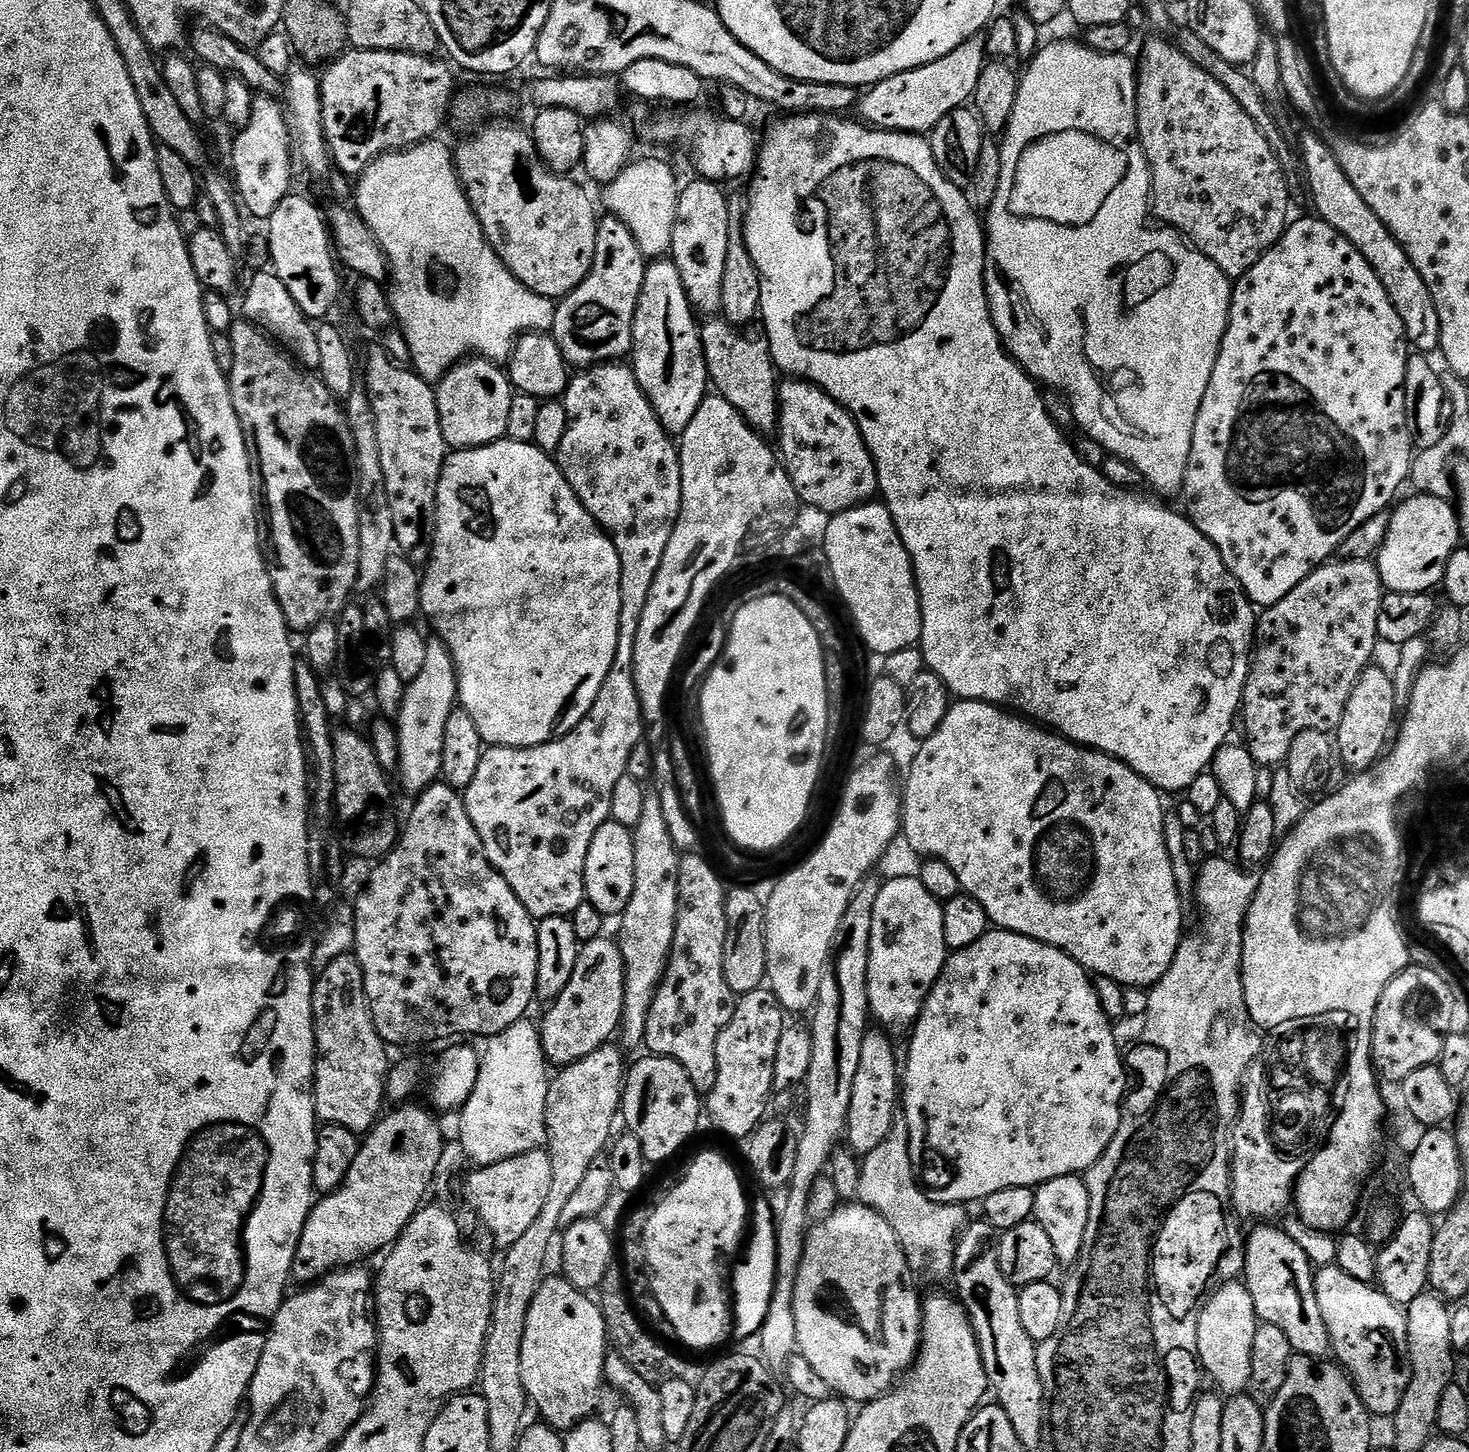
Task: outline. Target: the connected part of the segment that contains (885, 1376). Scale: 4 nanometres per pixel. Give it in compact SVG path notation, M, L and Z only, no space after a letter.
M847 1204L808 1229L798 1282L794 1286L794 1326L799 1355L814 1366L822 1382L837 1397L848 1402L857 1400L857 1405L863 1406L869 1400L888 1395L915 1362L920 1351L924 1314L922 1295L916 1289L917 1277L898 1238L894 1238L890 1222L865 1204Z

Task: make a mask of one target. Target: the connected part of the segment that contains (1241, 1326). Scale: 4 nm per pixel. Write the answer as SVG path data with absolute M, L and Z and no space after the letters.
M1244 1283L1224 1284L1216 1293L1214 1292L1207 1297L1206 1303L1198 1312L1196 1355L1207 1379L1209 1376L1217 1384L1213 1385L1225 1397L1231 1398L1249 1391L1252 1382L1250 1354L1254 1350L1254 1334L1258 1321L1254 1310L1254 1298L1250 1298L1248 1287Z

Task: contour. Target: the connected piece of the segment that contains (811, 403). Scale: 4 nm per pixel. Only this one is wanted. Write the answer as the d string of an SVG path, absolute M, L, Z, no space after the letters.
M795 378L785 381L778 388L778 452L801 501L827 514L869 503L878 492L876 467L856 419L817 384Z

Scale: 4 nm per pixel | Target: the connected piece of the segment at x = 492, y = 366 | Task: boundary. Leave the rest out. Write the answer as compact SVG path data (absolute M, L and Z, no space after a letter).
M464 358L441 377L435 390L438 418L444 443L449 449L481 448L507 437L514 389L507 371L499 363L483 358Z

